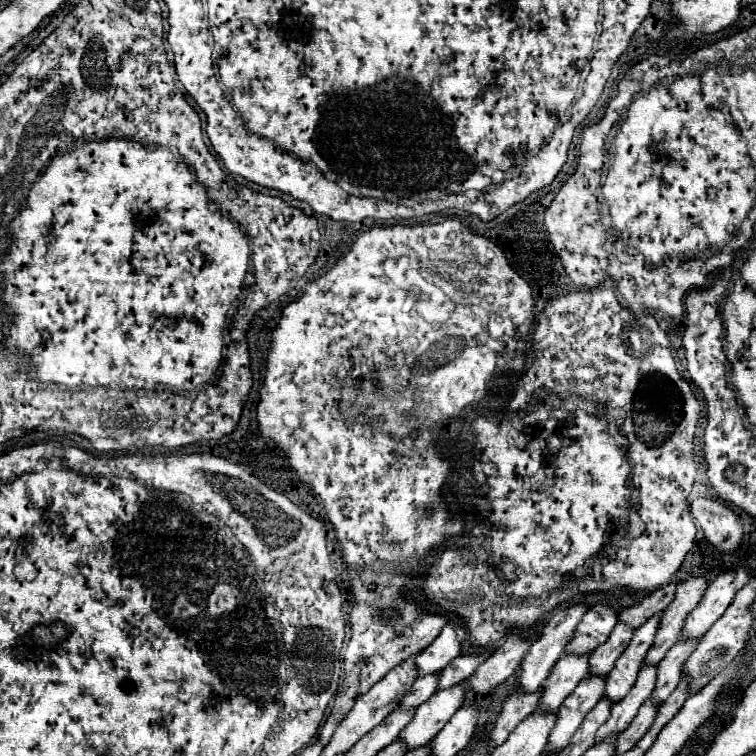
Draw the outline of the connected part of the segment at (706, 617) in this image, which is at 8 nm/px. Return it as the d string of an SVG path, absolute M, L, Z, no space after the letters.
M735 567L731 571L725 571L725 573L717 575L717 579L709 585L709 589L703 595L701 603L697 605L697 609L693 609L691 615L687 617L679 639L703 637L705 631L731 605L735 593L749 583L749 579L751 579L751 571L747 567Z

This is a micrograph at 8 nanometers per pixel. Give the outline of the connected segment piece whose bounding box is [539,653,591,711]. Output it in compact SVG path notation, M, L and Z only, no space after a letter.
M567 653L557 661L543 685L545 691L539 703L541 709L559 709L561 701L589 675L589 657L591 653Z

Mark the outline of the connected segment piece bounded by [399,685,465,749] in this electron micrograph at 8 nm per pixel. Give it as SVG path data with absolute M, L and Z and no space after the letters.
M453 685L445 691L437 691L425 705L421 705L413 717L413 721L401 731L399 739L407 743L409 749L421 747L429 743L439 729L453 717L453 713L463 705L465 701L465 687Z

